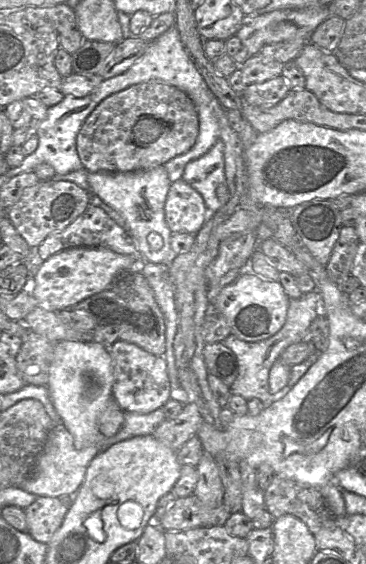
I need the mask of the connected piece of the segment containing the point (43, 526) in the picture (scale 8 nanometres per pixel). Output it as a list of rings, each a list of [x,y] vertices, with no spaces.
[[[38,497],[25,512],[27,533],[36,541],[49,544],[61,527],[69,506],[57,497]]]

